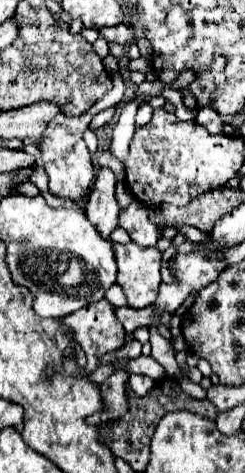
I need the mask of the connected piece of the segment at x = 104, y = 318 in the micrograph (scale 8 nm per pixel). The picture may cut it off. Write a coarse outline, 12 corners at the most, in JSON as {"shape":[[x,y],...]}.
{"shape":[[106,299],[64,323],[82,345],[90,373],[122,347],[126,331]]}

